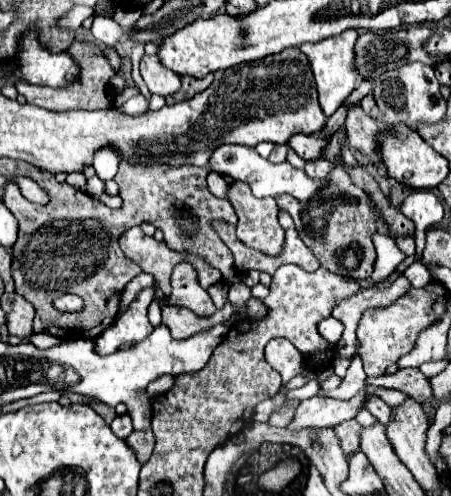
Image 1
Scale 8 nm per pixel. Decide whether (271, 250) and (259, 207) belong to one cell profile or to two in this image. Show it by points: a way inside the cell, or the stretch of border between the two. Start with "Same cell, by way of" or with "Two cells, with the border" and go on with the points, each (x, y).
Same cell, by way of (263, 241)

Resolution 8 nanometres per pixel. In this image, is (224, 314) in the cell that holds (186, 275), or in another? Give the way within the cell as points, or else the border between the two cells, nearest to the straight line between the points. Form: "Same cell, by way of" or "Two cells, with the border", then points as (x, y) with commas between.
Two cells, with the border (165, 303), (183, 306), (200, 316), (212, 316), (217, 310)

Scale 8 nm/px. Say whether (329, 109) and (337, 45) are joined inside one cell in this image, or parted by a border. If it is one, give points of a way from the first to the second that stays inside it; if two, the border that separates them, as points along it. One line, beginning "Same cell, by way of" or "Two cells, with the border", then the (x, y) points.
Same cell, by way of (334, 77)

